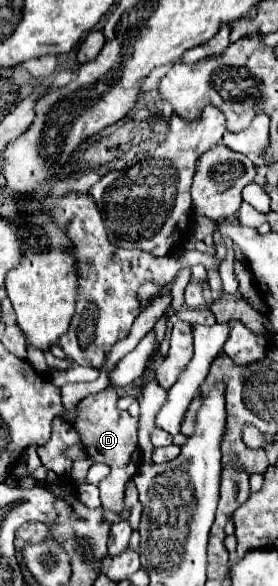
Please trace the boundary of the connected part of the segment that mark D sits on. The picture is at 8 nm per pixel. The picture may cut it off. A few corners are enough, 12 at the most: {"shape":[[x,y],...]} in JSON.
{"shape":[[107,387],[85,397],[73,423],[93,463],[111,473],[97,485],[119,513],[141,455],[137,421]]}

